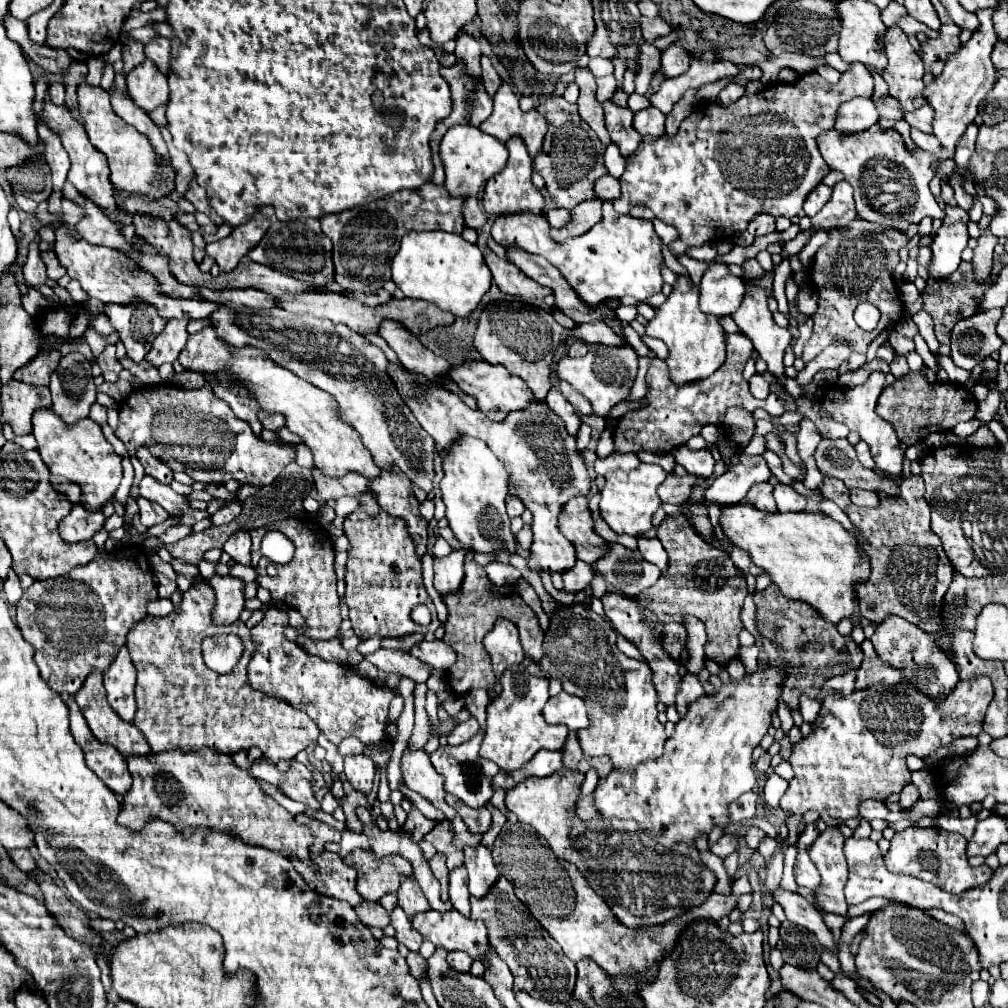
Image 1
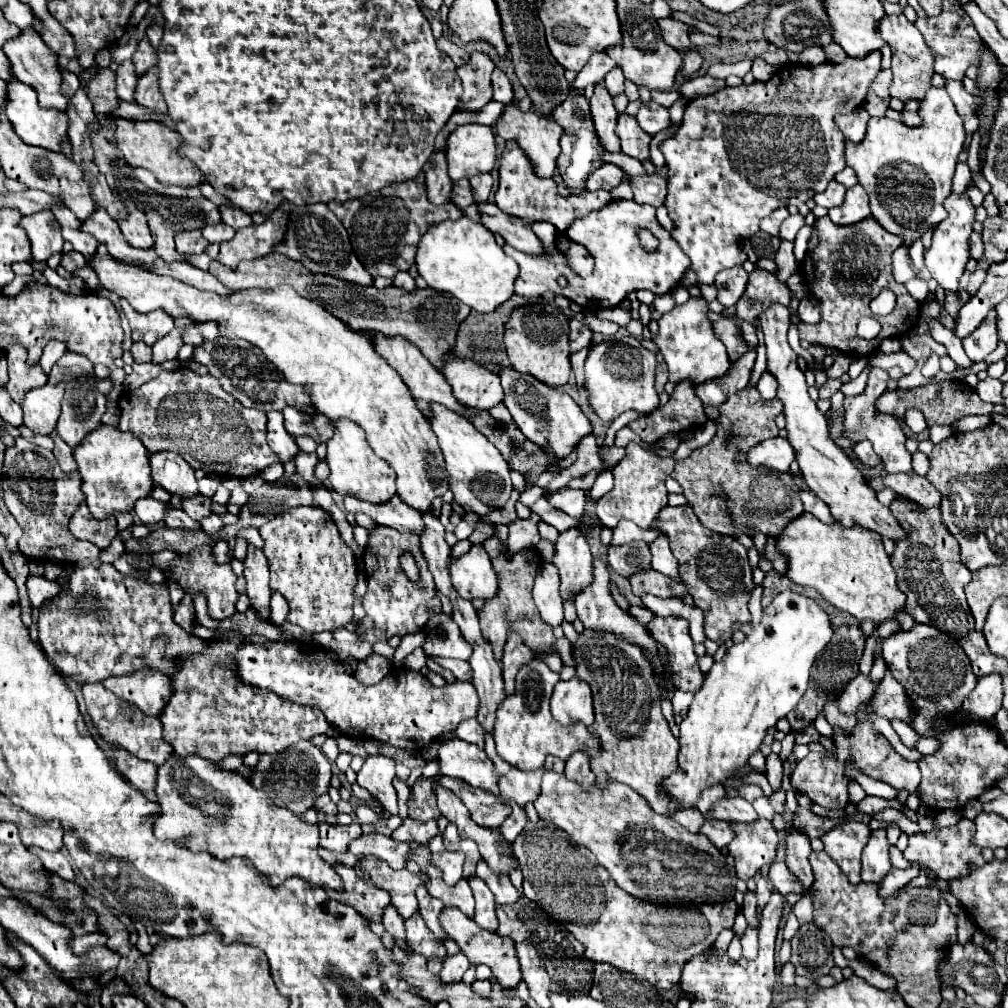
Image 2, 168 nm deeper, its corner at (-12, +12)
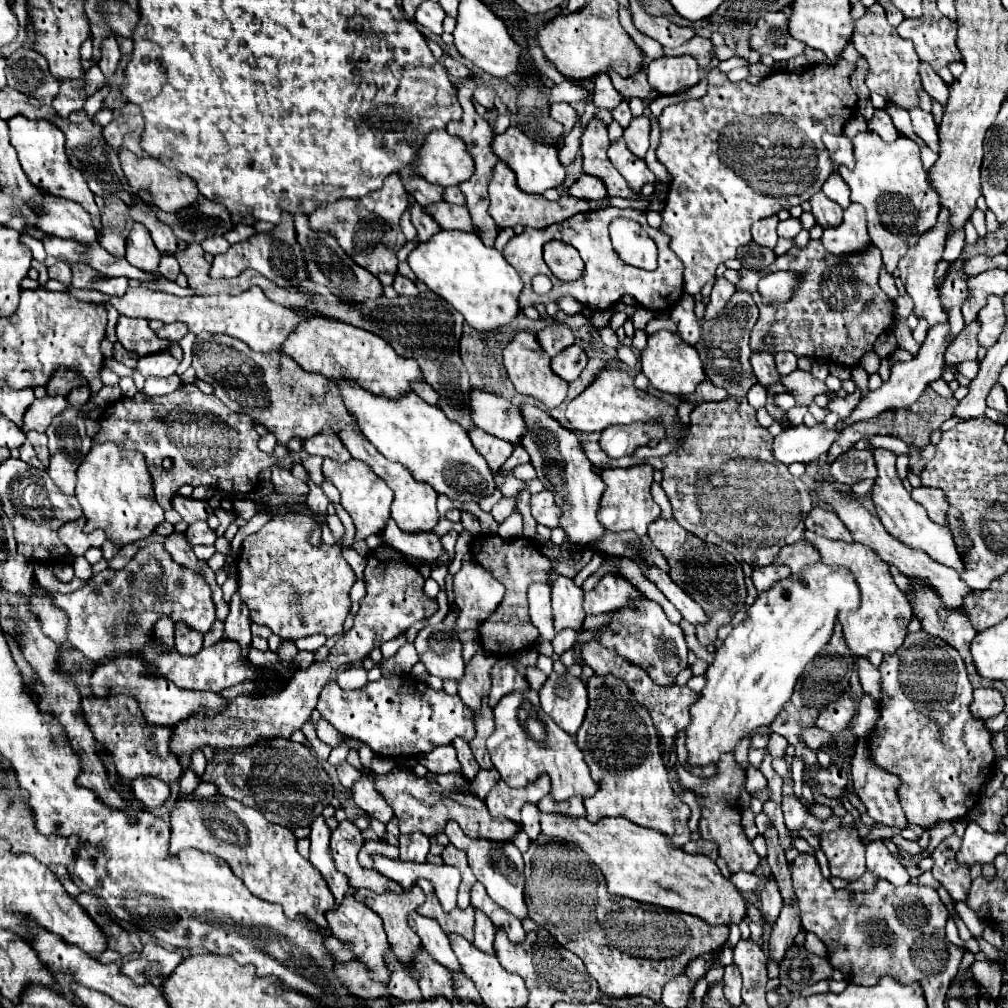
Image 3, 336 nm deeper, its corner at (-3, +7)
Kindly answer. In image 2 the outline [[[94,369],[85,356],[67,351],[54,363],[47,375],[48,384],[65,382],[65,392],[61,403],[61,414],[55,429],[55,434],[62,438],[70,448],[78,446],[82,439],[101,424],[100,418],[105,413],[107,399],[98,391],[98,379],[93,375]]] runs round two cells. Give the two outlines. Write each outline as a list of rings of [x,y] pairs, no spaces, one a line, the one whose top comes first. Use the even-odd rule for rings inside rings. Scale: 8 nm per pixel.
[[[67,351],[52,366],[50,373],[47,375],[47,383],[53,385],[60,382],[67,383],[78,375],[93,375],[93,373],[93,365],[85,356]]]
[[[89,374],[78,375],[65,383],[55,434],[70,448],[78,446],[88,432],[101,424],[108,401],[98,391],[97,383],[97,377]]]

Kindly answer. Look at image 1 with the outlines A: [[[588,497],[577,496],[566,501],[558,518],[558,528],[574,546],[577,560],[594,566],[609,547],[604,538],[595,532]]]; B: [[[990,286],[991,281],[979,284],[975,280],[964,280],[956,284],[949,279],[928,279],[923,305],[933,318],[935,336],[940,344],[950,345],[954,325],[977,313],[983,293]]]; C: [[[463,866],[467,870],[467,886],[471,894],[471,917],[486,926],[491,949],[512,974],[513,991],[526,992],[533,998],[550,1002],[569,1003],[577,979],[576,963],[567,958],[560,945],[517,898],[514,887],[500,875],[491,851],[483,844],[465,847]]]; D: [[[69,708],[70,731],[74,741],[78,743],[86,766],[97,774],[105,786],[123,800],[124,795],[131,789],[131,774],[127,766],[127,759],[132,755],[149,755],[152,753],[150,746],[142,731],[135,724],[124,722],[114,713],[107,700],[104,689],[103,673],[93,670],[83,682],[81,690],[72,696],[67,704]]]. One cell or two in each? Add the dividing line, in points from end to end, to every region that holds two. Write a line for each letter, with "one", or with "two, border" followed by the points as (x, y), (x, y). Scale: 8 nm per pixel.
A: one
B: one
C: two, border (500, 875), (485, 896), (480, 898), (471, 897)
D: two, border (73, 696), (91, 733), (100, 741), (112, 745), (126, 759)

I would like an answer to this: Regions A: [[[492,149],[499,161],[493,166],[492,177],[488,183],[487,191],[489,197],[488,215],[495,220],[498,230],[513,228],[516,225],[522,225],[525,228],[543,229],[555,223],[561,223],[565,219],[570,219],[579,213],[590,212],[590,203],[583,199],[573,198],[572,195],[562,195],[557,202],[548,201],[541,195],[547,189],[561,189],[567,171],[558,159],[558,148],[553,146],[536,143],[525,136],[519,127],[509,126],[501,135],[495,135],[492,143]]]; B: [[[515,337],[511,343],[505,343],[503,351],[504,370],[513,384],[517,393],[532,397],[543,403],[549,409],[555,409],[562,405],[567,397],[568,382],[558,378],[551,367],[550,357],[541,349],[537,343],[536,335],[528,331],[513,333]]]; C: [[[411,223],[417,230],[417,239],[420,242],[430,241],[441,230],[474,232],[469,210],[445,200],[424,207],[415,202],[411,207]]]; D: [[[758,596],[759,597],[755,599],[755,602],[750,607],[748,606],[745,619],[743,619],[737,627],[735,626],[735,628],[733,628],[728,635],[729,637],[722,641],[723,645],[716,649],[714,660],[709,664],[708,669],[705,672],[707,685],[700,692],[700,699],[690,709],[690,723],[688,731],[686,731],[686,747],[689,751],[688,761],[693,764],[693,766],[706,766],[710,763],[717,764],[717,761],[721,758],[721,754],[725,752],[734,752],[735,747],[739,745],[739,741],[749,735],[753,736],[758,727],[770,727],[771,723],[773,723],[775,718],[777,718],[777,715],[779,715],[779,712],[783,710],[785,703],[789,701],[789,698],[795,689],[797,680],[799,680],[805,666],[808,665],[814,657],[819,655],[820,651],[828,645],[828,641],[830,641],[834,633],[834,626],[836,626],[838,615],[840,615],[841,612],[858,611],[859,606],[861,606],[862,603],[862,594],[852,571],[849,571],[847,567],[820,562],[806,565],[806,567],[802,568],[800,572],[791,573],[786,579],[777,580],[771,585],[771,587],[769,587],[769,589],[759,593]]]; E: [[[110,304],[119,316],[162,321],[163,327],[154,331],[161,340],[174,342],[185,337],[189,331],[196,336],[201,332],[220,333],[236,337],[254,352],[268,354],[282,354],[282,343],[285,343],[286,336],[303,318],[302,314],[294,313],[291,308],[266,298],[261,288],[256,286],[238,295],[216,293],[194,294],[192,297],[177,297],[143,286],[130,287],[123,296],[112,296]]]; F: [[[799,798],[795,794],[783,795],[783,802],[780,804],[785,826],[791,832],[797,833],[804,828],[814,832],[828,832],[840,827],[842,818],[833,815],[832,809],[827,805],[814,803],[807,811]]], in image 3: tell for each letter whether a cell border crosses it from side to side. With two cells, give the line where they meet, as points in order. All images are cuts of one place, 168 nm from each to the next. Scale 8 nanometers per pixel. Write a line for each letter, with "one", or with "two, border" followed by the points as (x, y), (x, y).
A: two, border (499, 160), (514, 173), (515, 183), (519, 188), (526, 193), (540, 195)
B: one
C: two, border (423, 207), (423, 210), (442, 229)
D: one
E: two, border (164, 324), (179, 321), (188, 331)
F: two, border (807, 811), (820, 820), (826, 820), (832, 815)

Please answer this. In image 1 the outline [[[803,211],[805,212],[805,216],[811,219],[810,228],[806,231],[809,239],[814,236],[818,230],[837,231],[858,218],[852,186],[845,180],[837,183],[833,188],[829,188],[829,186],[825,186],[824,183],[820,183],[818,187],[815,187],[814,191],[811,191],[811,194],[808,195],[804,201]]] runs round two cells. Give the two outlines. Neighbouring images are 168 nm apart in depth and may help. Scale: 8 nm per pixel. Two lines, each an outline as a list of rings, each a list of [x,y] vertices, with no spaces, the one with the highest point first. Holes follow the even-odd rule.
[[[843,180],[833,187],[830,201],[811,218],[810,228],[806,231],[807,237],[810,239],[818,230],[840,230],[856,218],[852,186]]]
[[[820,183],[818,187],[815,187],[815,190],[811,191],[811,194],[804,201],[803,211],[805,216],[811,219],[817,212],[820,212],[823,206],[830,201],[832,191],[833,188],[825,186],[824,183]]]

